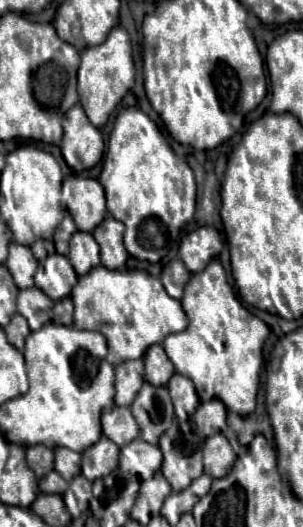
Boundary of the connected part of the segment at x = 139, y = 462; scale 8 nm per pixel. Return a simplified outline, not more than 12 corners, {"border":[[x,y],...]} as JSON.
{"border":[[135,438],[119,468],[149,480],[161,468],[159,446]]}

